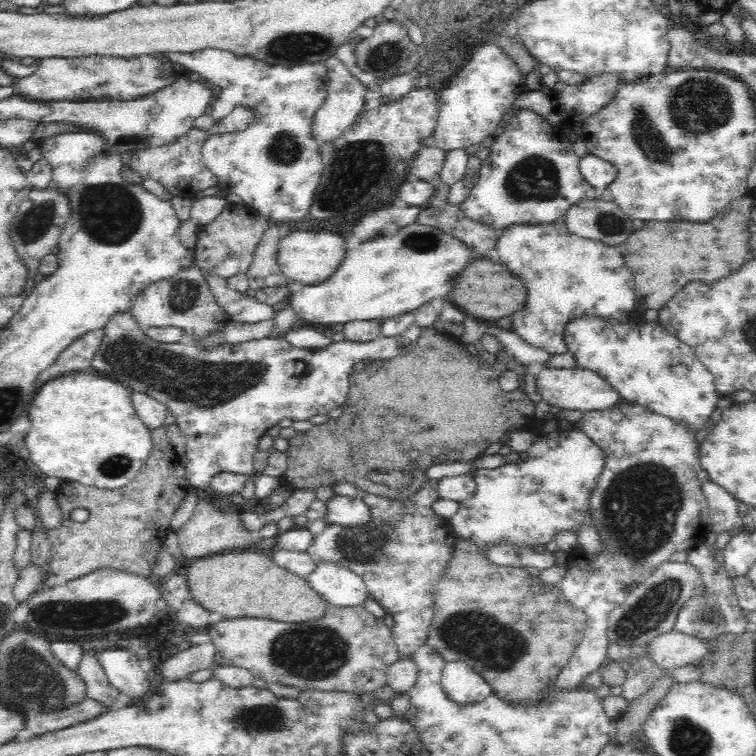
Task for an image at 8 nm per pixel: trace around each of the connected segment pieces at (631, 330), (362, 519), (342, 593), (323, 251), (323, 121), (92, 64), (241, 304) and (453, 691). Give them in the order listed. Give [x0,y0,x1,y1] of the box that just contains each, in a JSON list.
[[564,318,724,432],[326,495,372,527],[307,561,369,607],[277,232,345,285],[312,55,368,143],[14,54,192,102],[206,278,274,323],[441,662,491,706]]

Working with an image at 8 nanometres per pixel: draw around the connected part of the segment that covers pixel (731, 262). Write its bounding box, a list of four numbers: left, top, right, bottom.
[625,195,754,308]

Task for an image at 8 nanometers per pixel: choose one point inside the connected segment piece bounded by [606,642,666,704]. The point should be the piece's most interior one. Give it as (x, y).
(641, 674)

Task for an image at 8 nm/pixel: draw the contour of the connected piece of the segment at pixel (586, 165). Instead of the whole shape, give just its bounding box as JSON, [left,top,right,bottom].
[580,155,619,199]

